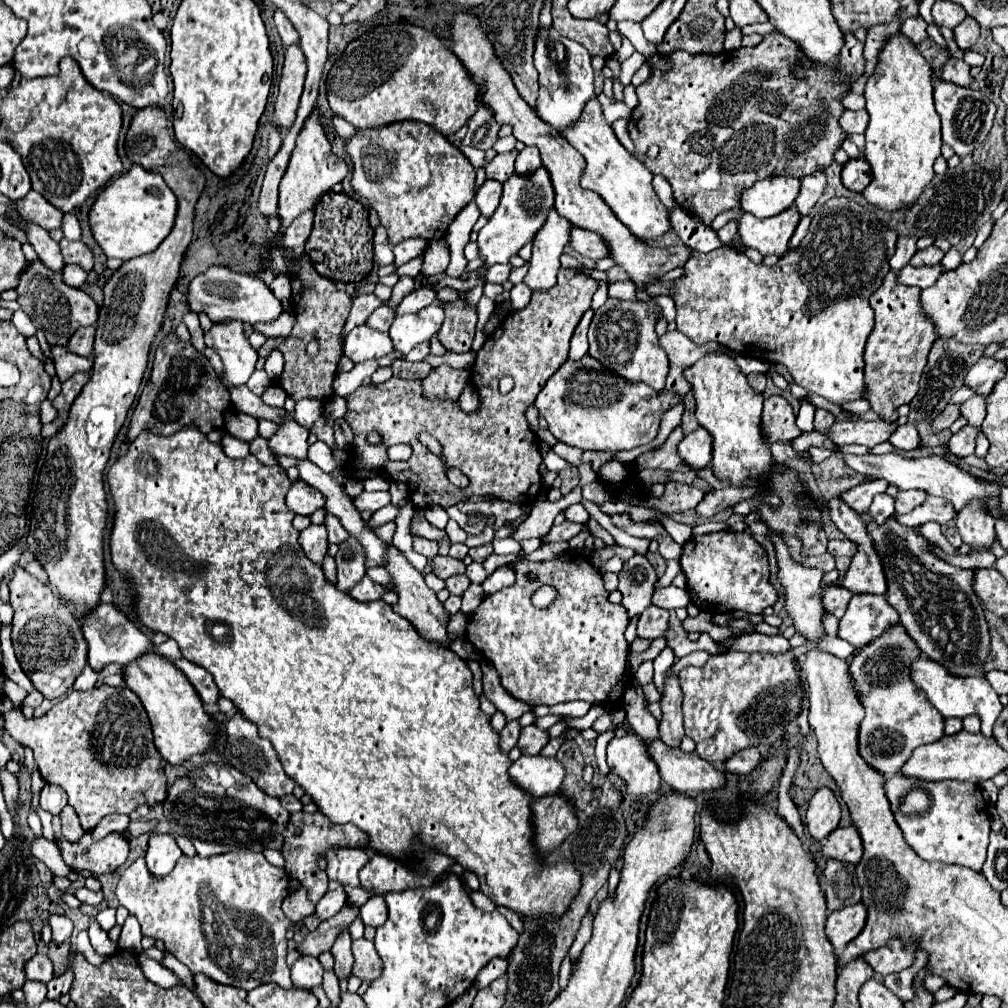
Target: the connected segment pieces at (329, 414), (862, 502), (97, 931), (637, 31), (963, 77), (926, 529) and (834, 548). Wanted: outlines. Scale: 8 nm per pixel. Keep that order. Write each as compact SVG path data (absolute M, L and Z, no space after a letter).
M334 395L325 403L324 416L328 419L336 420L343 418L347 410L347 404L344 397Z
M874 480L874 482L864 482L856 488L850 488L846 494L842 494L840 498L860 514L860 510L866 510L872 502L872 498L880 492L886 492L886 482L884 480Z
M96 918L90 920L90 944L98 954L114 954L116 952L116 944L108 938L108 932L102 930L96 922Z
M618 22L618 32L628 38L632 42L632 46L644 54L644 56L652 56L656 52L656 46L654 44L648 44L644 34L642 34L642 28L638 22Z
M950 58L944 68L942 68L942 80L958 84L958 86L970 86L972 84L972 76L970 76L970 66L964 60L958 58Z
M927 522L917 528L917 531L926 539L939 546L944 552L956 555L957 548L954 548L942 534L941 526L937 522Z
M844 538L844 540L830 540L828 542L828 552L834 554L834 556L848 556L848 558L852 558L856 554L856 550L858 550L858 544L848 540L848 538Z

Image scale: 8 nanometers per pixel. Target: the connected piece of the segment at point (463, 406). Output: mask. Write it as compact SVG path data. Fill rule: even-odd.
M468 382L458 398L458 404L460 404L460 410L464 412L474 412L480 404L478 404L478 396L476 396L476 388Z

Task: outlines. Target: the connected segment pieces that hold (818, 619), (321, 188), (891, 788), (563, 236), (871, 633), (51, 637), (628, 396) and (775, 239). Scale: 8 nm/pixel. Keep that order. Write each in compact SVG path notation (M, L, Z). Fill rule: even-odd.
M770 536L770 540L774 542L776 546L776 552L778 552L778 564L780 564L780 572L778 572L778 578L780 582L784 584L786 588L786 612L790 614L790 618L794 620L794 628L796 632L804 634L808 638L806 644L814 644L822 634L824 634L824 628L822 628L822 614L826 612L824 606L822 606L822 576L824 572L822 570L812 570L812 568L804 568L798 560L794 560L784 544L782 538L778 536Z
M314 110L312 112L312 116L306 120L306 124L304 124L304 132L300 132L300 136L298 136L298 142L296 142L296 148L294 148L294 152L292 152L292 158L290 158L290 164L288 164L288 168L286 168L286 174L284 174L284 180L280 182L280 200L278 200L278 220L280 220L280 226L282 226L282 232L284 232L284 228L288 228L290 224L292 224L292 220L296 218L296 216L300 216L302 212L306 212L306 210L312 210L320 200L322 200L322 196L326 194L326 192L330 192L338 182L342 182L344 180L344 176L348 174L348 166L346 166L346 162L344 160L340 160L340 158L336 158L332 152L332 146L330 146L330 142L328 142L328 138L326 138L326 134L324 134L324 128L320 126L320 118L318 118L318 112Z
M894 774L884 782L884 792L890 802L892 814L904 832L906 842L910 848L924 860L938 860L944 864L958 864L980 872L982 862L986 860L986 846L990 834L990 818L986 812L986 802L982 798L980 788L974 782L958 782L958 780L944 780L944 782L924 782L916 778L908 778L904 774ZM910 790L926 790L930 796L930 808L920 816L902 816L900 804L902 798Z
M550 208L544 226L532 240L532 258L528 262L530 270L524 278L524 284L528 284L532 290L548 290L556 284L560 254L564 244L570 240L570 230L572 224Z
M860 594L850 600L846 614L838 622L838 638L850 642L852 646L862 646L898 622L900 618L896 616L896 610L884 596Z
M14 568L10 580L10 604L14 608L12 646L16 658L44 698L56 700L66 694L88 662L88 642L82 636L76 616L48 588L48 584L30 576L24 568Z
M586 354L582 360L574 362L574 360L566 360L556 372L554 376L546 382L546 386L542 388L542 392L538 394L534 406L538 408L538 416L544 418L548 422L548 430L564 444L568 446L576 446L580 450L632 450L640 444L648 444L654 440L662 414L672 408L674 404L678 404L678 394L664 390L660 392L660 396L656 396L656 392L652 392L650 386L646 384L628 384L626 380L620 380L620 376L612 376L612 372L608 370L592 370L592 358Z
M794 206L772 218L756 218L752 214L744 214L738 222L738 232L742 236L742 244L758 250L762 256L782 256L788 250L788 240L792 238L798 220L800 214Z

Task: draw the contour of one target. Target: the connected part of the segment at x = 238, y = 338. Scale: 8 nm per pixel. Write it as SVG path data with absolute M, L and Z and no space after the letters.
M240 322L212 324L210 332L204 334L204 340L208 348L216 350L224 364L224 370L220 374L222 384L228 390L246 384L254 372L258 354L244 336L242 324Z

